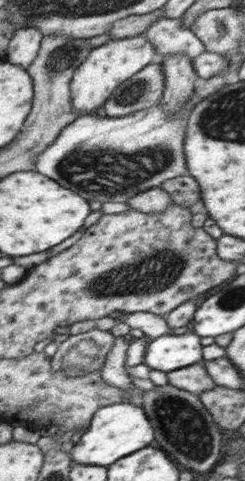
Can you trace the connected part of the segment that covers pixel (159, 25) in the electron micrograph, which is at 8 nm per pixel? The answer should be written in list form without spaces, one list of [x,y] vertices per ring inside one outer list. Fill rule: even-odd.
[[[181,17],[158,18],[145,33],[147,41],[155,46],[157,59],[173,53],[185,53],[189,61],[204,52],[203,44],[188,28],[183,28]]]

